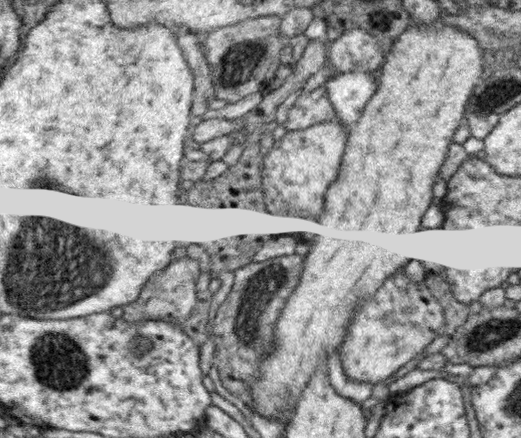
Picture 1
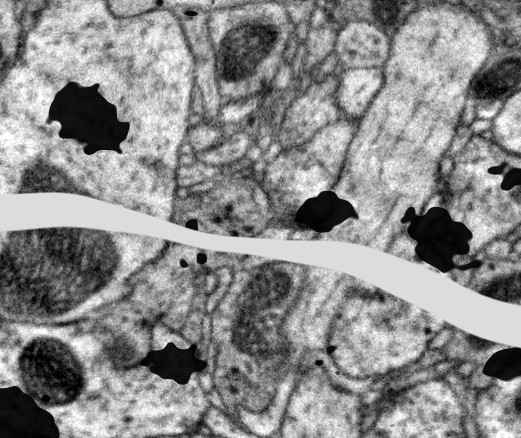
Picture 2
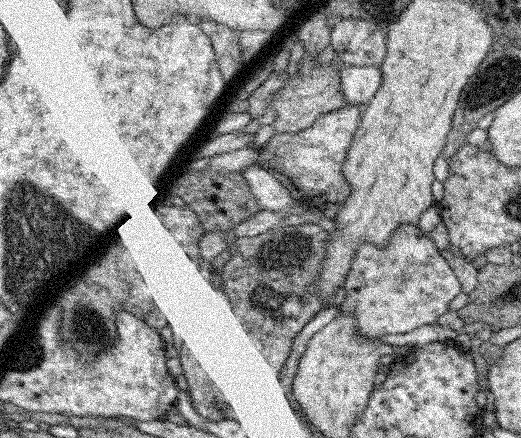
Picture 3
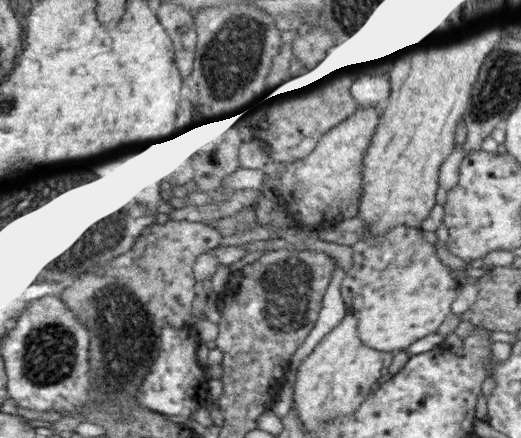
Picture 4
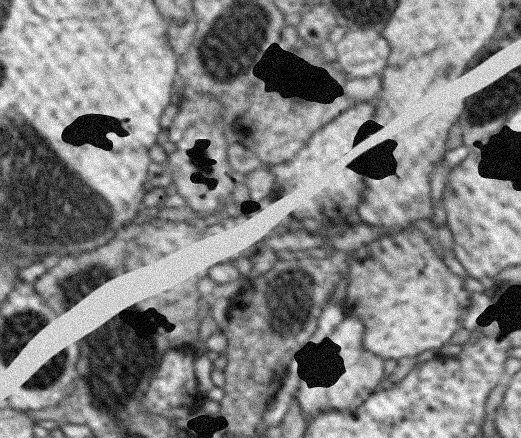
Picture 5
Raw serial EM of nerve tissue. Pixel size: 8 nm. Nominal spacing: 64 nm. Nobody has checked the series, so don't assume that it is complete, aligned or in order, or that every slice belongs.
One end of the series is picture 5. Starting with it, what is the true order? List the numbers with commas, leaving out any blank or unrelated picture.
5, 4, 3, 2, 1

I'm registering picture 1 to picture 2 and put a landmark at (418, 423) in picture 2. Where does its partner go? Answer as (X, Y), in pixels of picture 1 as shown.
(421, 422)

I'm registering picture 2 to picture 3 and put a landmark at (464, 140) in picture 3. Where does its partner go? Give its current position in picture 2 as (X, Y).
(472, 128)

